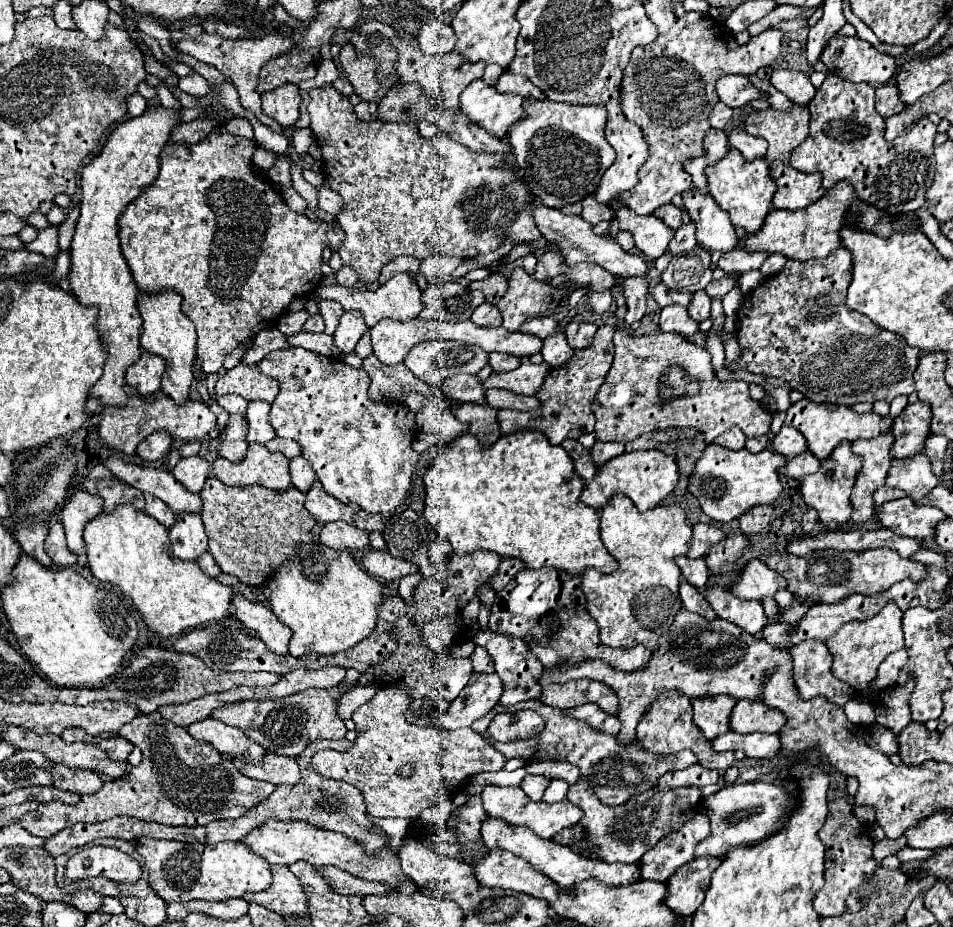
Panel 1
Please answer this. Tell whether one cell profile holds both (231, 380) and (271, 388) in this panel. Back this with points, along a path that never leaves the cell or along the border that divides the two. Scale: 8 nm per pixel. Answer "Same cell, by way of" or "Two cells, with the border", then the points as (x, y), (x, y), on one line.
Same cell, by way of (253, 393)

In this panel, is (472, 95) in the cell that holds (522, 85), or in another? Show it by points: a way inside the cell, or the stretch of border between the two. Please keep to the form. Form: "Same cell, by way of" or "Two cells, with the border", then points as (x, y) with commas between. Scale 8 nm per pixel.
Two cells, with the border (495, 86), (495, 88), (499, 92), (505, 94), (516, 94), (522, 96), (524, 99)

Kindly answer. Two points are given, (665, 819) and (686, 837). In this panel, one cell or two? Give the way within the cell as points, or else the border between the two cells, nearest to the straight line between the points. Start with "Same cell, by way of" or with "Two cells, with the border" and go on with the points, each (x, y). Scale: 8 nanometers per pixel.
Two cells, with the border (655, 847), (659, 840), (664, 839), (671, 832), (676, 832), (684, 827), (689, 820), (695, 817), (695, 814), (698, 814), (698, 811)

